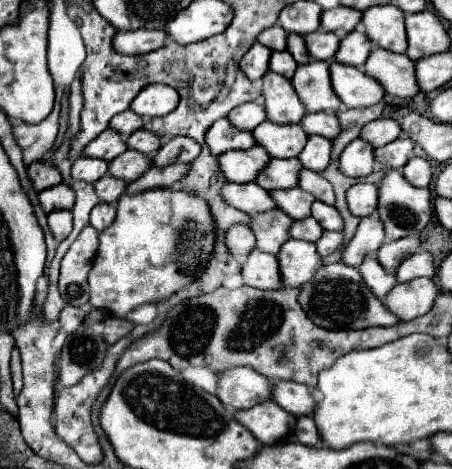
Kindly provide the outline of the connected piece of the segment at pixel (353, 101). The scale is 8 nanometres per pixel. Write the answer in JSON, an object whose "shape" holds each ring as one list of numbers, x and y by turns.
{"shape":[[332,62,330,76,332,88,346,108,368,108,384,98,382,86,378,86,374,78,368,78,366,72,354,66]]}

